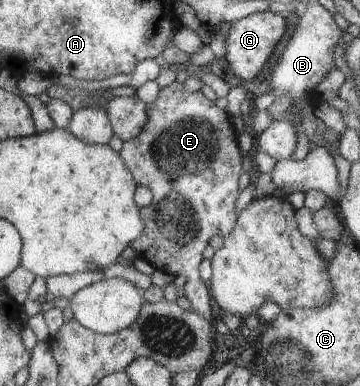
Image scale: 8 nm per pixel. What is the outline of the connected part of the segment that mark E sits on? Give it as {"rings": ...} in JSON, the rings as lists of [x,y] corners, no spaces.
{"rings":[[[174,82],[171,85],[161,87],[158,98],[150,104],[147,104],[146,112],[147,119],[140,131],[140,134],[137,134],[134,138],[128,139],[123,142],[123,147],[120,150],[120,156],[122,160],[126,163],[128,170],[132,173],[132,176],[136,179],[136,182],[139,185],[147,186],[150,188],[153,194],[153,199],[150,205],[141,208],[140,214],[145,222],[145,230],[143,233],[134,241],[132,241],[129,246],[134,248],[136,251],[136,256],[139,258],[144,258],[147,260],[155,269],[162,270],[172,276],[184,275],[186,276],[187,283],[183,286],[185,290],[185,296],[190,302],[190,311],[194,311],[196,314],[202,315],[204,318],[211,318],[212,314],[212,300],[210,300],[209,286],[204,282],[203,278],[200,276],[200,263],[203,261],[202,252],[206,250],[208,246],[208,240],[214,235],[226,236],[231,230],[232,227],[236,224],[237,214],[236,214],[236,200],[241,192],[239,188],[239,178],[243,173],[242,169],[242,157],[240,153],[240,148],[238,147],[238,136],[236,134],[235,128],[230,120],[230,115],[219,109],[213,101],[206,98],[202,92],[195,91],[189,93],[184,91],[183,85],[179,82]]]}

